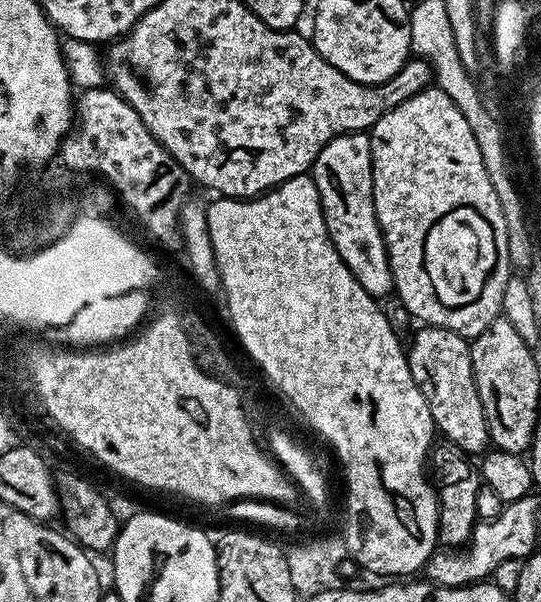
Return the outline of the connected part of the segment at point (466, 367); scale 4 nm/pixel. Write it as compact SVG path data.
M423 325L418 329L422 330L415 329L414 339L408 342L406 359L412 380L416 380L420 392L424 392L424 400L428 400L437 433L455 442L462 449L459 451L467 455L481 455L490 442L490 429L484 412L484 395L476 388L470 342L439 326Z

